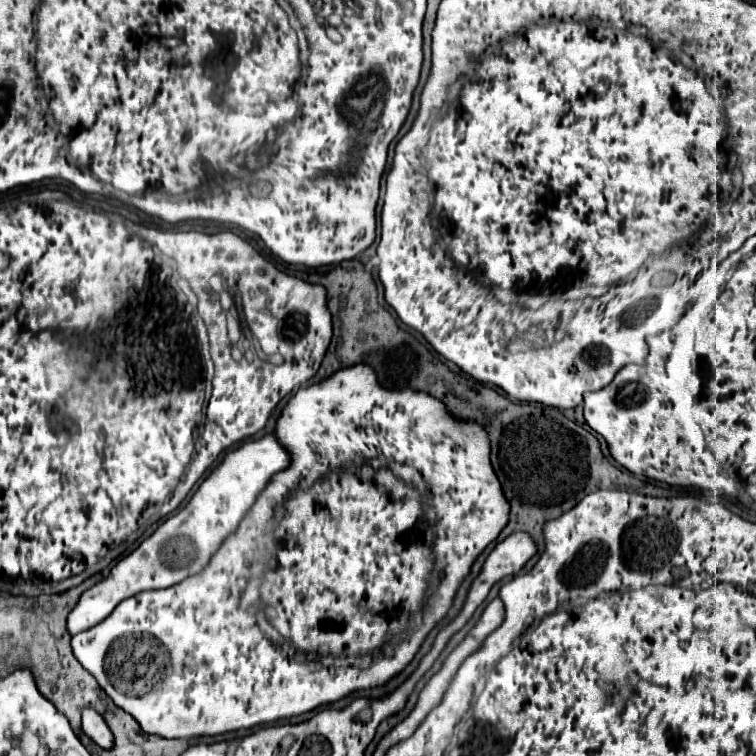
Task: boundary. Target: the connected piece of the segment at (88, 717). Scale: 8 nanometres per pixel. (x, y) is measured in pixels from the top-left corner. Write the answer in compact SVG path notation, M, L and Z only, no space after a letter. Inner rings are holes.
M82 707L82 709L80 709L80 715L82 715L82 731L84 731L94 743L98 743L100 747L110 749L110 747L112 747L112 733L110 733L106 721L100 717L100 713L96 713L94 709Z

